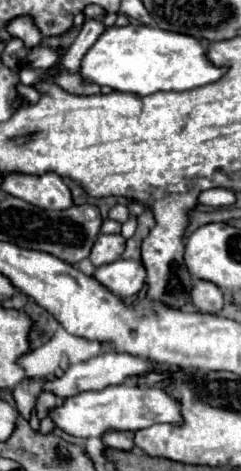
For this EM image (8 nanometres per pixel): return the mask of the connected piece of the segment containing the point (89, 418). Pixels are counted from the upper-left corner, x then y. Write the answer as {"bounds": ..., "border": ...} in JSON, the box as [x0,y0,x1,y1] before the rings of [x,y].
{"bounds":[50,384,182,438],"border":[[[118,384],[118,386],[108,386],[104,390],[98,390],[98,392],[86,392],[86,394],[66,398],[64,404],[56,406],[50,416],[58,428],[62,428],[64,432],[72,436],[102,438],[102,434],[110,430],[136,432],[136,430],[150,428],[154,424],[182,426],[182,404],[178,402],[178,398],[170,396],[162,388]]]}

